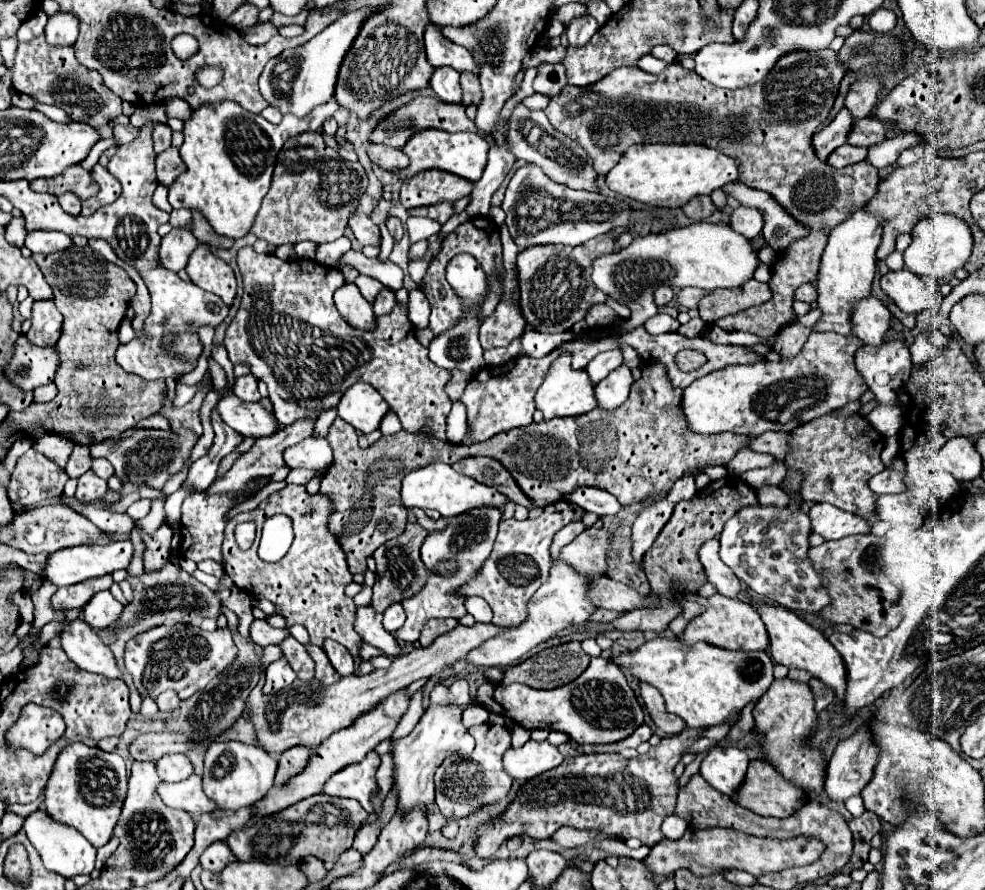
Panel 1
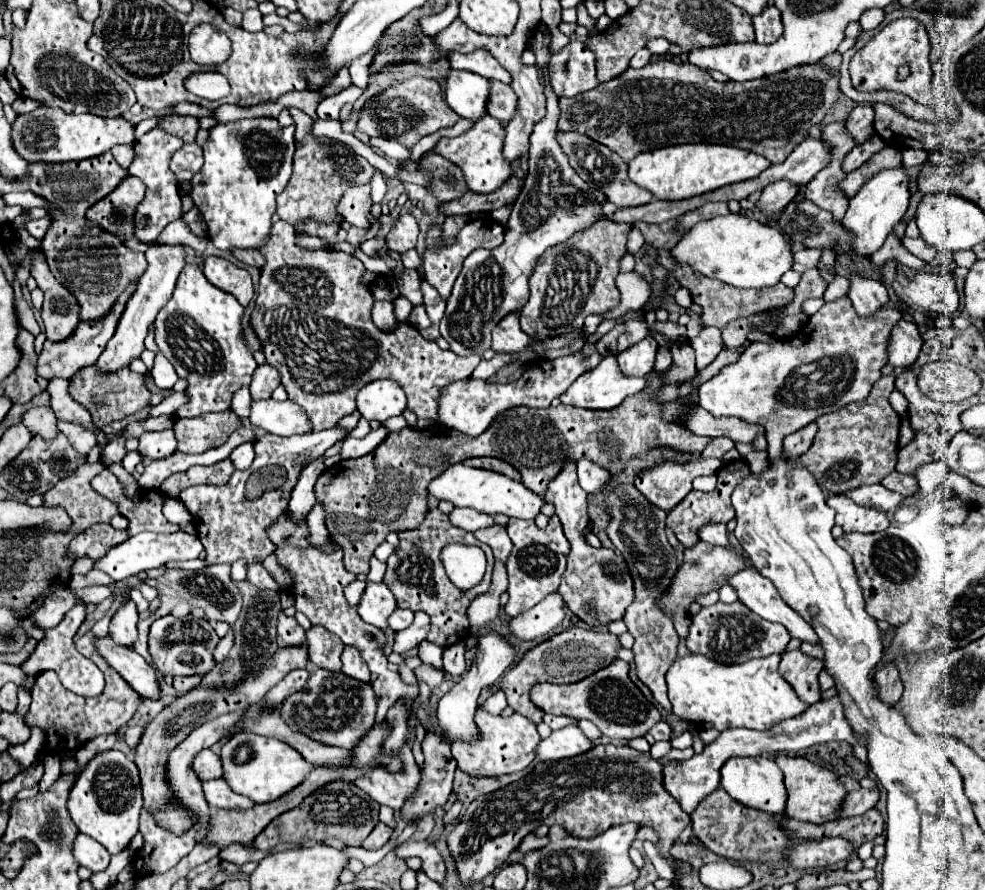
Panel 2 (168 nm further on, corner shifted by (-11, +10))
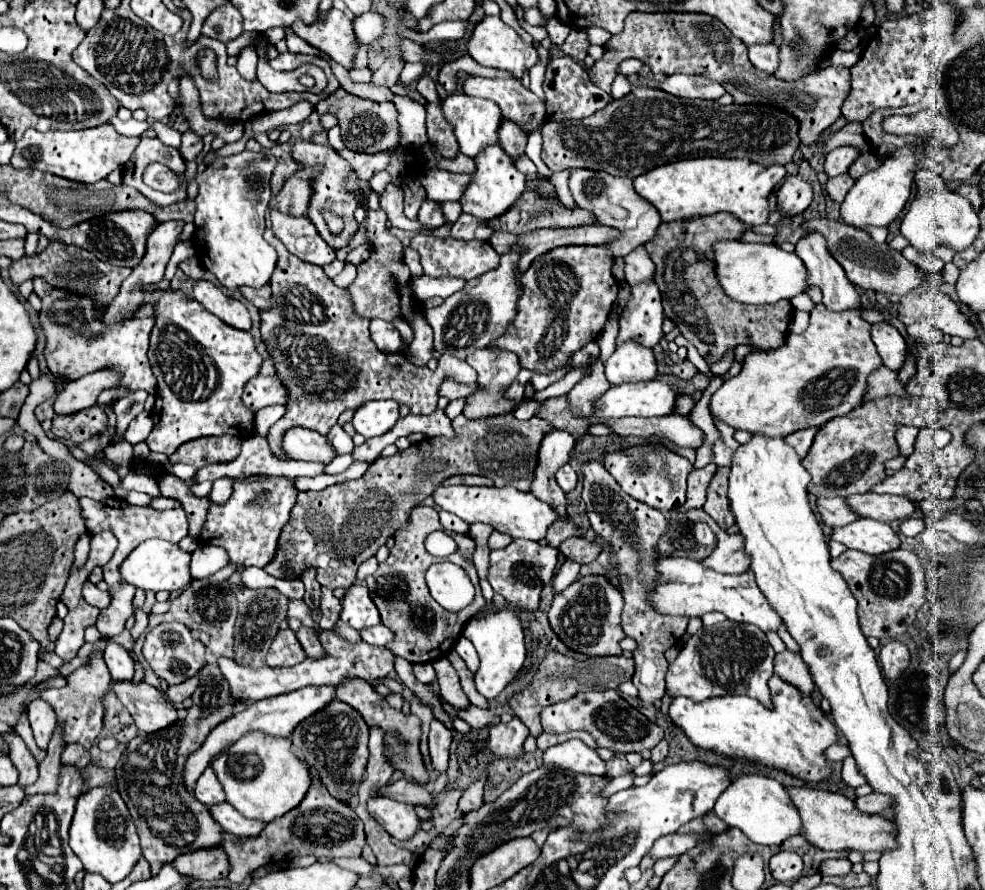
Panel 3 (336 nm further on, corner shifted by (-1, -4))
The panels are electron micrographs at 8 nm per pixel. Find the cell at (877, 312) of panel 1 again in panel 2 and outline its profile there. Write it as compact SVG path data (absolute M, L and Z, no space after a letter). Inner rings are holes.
M849 270L847 278L851 284L847 298L851 300L851 304L855 306L859 316L871 316L875 310L879 310L881 306L885 306L889 302L887 288L879 280L861 276L853 270Z

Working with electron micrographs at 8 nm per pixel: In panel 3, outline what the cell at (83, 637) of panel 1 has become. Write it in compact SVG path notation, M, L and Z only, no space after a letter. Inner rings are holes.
M113 680L111 686L117 698L133 716L139 732L157 732L179 718L177 708L157 688L149 686L147 682Z

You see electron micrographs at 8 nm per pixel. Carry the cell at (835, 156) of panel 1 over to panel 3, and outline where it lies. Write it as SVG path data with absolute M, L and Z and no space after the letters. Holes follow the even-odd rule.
M841 174L841 176L833 176L833 178L829 178L827 180L827 184L825 184L825 190L827 190L827 194L835 200L835 202L843 202L845 200L845 196L847 196L847 192L849 192L849 188L853 186L853 178L849 176L849 174Z

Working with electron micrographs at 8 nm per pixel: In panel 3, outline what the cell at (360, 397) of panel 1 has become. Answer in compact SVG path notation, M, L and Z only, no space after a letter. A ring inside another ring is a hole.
M369 400L365 406L359 406L355 410L353 416L353 426L359 434L363 434L365 438L373 438L373 436L381 436L387 430L391 430L395 426L395 422L399 420L399 404L395 400Z

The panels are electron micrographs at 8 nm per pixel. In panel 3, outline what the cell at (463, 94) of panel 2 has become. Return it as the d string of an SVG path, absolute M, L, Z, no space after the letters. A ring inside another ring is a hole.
M449 94L441 100L441 110L453 126L459 150L467 156L477 156L485 146L497 142L501 110L491 100L481 100L465 94Z

